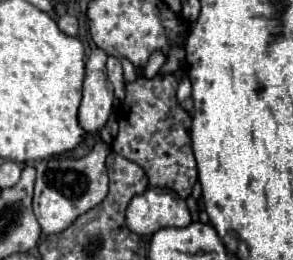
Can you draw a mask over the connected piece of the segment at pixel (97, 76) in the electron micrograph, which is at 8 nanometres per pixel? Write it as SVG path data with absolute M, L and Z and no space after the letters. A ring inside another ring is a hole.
M93 50L85 64L85 82L83 82L83 98L79 106L79 126L87 134L97 134L105 124L113 110L113 84L107 78L105 70L107 54L103 50Z

